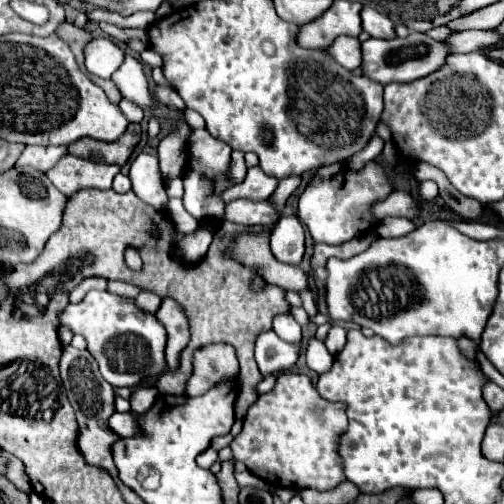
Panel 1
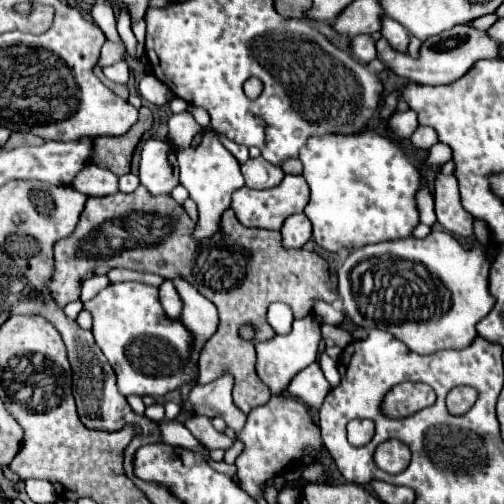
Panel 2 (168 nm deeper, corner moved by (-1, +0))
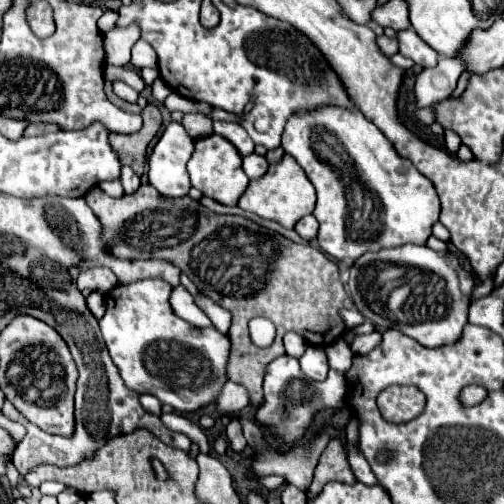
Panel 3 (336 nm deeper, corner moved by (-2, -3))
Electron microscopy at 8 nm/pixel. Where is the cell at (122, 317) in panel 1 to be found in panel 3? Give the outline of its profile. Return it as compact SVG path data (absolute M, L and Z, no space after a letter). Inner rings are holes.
M141 279L129 285L117 285L105 293L105 315L99 321L103 339L107 343L109 355L119 367L125 385L137 393L151 393L161 403L171 405L177 413L197 413L199 409L211 405L219 397L227 379L229 361L229 337L219 333L215 327L199 329L177 317L169 305L169 295L173 287L163 279Z

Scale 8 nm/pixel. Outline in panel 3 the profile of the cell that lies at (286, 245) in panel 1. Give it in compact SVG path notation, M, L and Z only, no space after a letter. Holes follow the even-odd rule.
M305 215L297 225L295 225L297 233L305 239L315 239L317 237L317 231L319 231L319 223L313 215Z

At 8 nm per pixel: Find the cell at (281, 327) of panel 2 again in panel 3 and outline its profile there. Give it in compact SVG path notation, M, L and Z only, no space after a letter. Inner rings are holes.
M287 333L283 341L285 341L287 355L291 355L291 357L299 359L305 353L305 349L307 349L307 341L301 335L297 335L297 333Z

